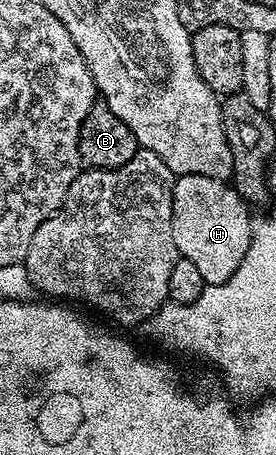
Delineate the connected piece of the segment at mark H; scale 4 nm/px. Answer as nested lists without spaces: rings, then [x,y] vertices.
[[[179,175],[175,177],[171,230],[180,257],[197,266],[204,286],[218,287],[241,267],[245,251],[251,249],[252,210],[234,184],[218,177]]]

